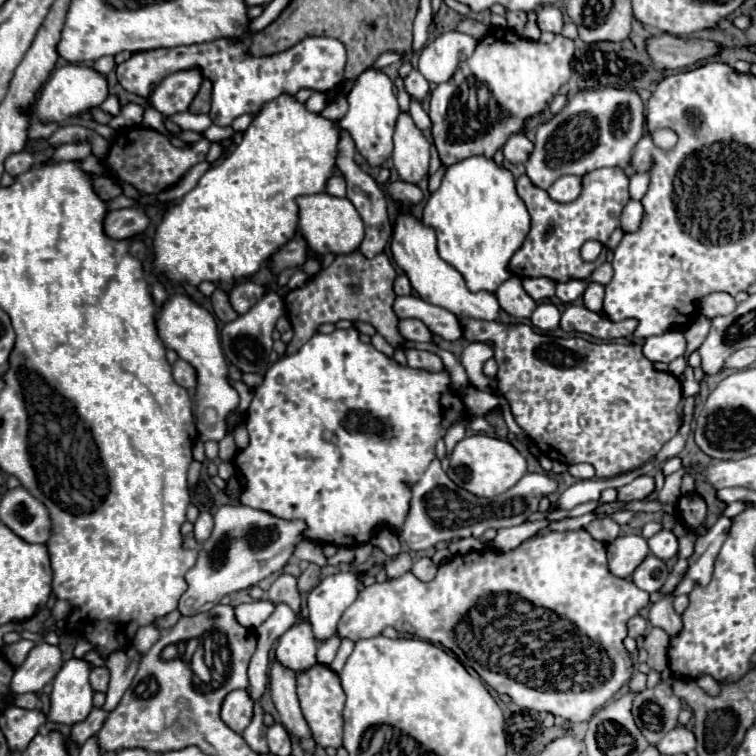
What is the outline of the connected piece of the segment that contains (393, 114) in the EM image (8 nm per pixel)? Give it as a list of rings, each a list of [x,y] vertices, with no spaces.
[[[368,68],[356,78],[352,90],[348,92],[348,104],[350,104],[350,108],[338,124],[344,130],[348,130],[358,152],[366,158],[368,164],[382,166],[386,162],[386,158],[392,154],[394,122],[400,114],[398,100],[396,100],[396,94],[394,94],[394,82],[382,70]]]

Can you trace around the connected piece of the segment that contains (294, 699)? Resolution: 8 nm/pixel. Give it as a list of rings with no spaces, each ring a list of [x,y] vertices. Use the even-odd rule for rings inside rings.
[[[278,662],[270,668],[270,688],[272,688],[272,700],[280,712],[280,718],[294,736],[300,738],[304,752],[314,750],[314,740],[310,736],[308,724],[300,712],[298,696],[296,696],[296,676],[292,670],[286,670]]]

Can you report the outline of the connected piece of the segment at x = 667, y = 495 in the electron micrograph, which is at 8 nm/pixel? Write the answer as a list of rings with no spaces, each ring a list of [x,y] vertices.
[[[682,468],[682,470],[678,470],[678,472],[670,474],[670,476],[666,476],[664,488],[658,494],[660,502],[674,502],[680,496],[680,478],[682,478],[684,472],[686,472],[686,468]]]

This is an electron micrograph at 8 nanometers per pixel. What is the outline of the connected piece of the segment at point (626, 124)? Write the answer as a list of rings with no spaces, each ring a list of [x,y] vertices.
[[[602,88],[578,92],[568,100],[562,112],[538,128],[534,152],[526,162],[526,174],[534,186],[548,188],[566,174],[582,176],[604,166],[626,168],[644,132],[644,104],[634,90]]]

